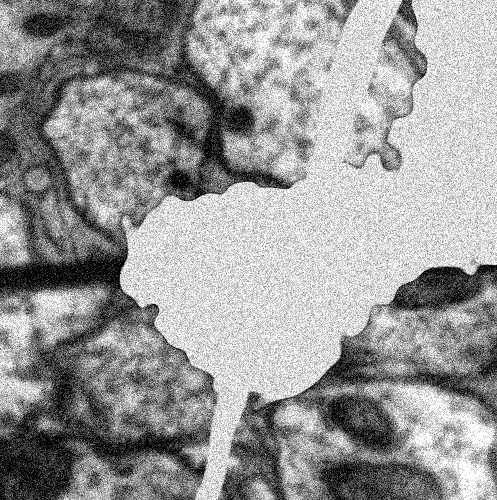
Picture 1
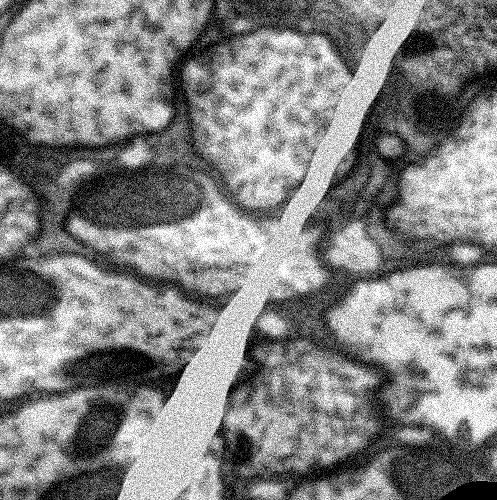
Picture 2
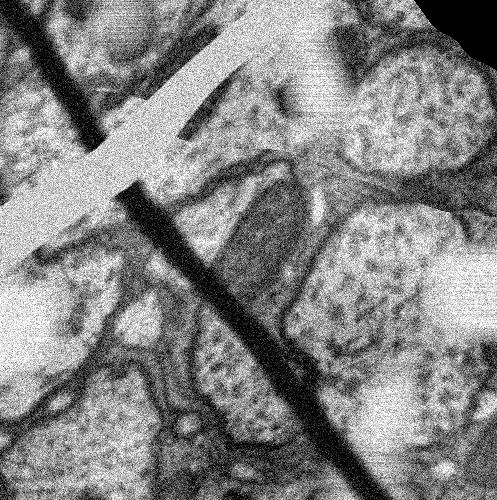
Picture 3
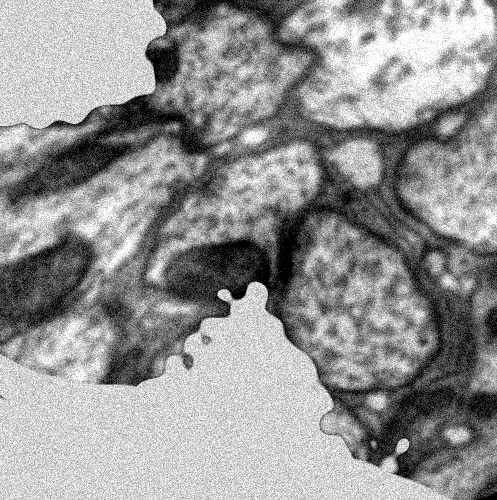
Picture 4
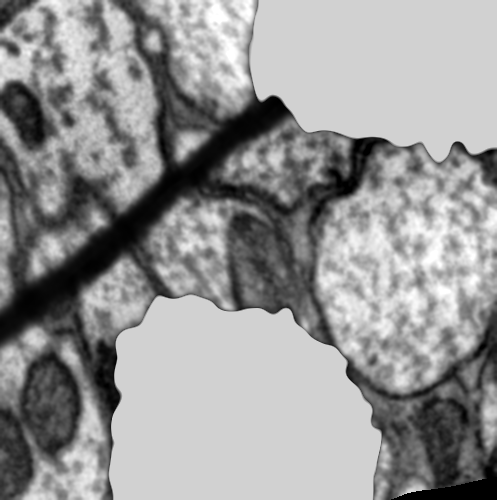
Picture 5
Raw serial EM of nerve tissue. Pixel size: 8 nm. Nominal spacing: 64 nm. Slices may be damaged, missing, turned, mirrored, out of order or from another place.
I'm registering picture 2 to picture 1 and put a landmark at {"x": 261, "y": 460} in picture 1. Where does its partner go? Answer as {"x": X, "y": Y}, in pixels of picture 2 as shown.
{"x": 241, "y": 485}

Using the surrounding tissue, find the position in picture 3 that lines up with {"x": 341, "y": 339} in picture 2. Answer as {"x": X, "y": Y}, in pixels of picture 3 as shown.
{"x": 90, "y": 258}

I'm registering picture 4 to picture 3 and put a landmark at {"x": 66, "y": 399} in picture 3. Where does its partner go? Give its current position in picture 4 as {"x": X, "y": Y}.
{"x": 452, "y": 127}

